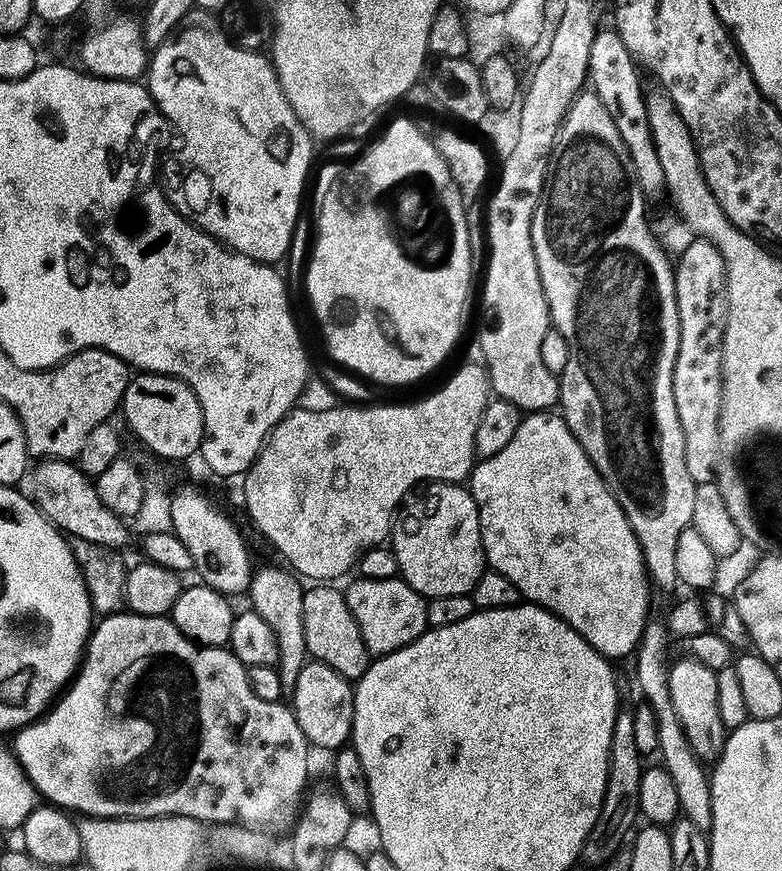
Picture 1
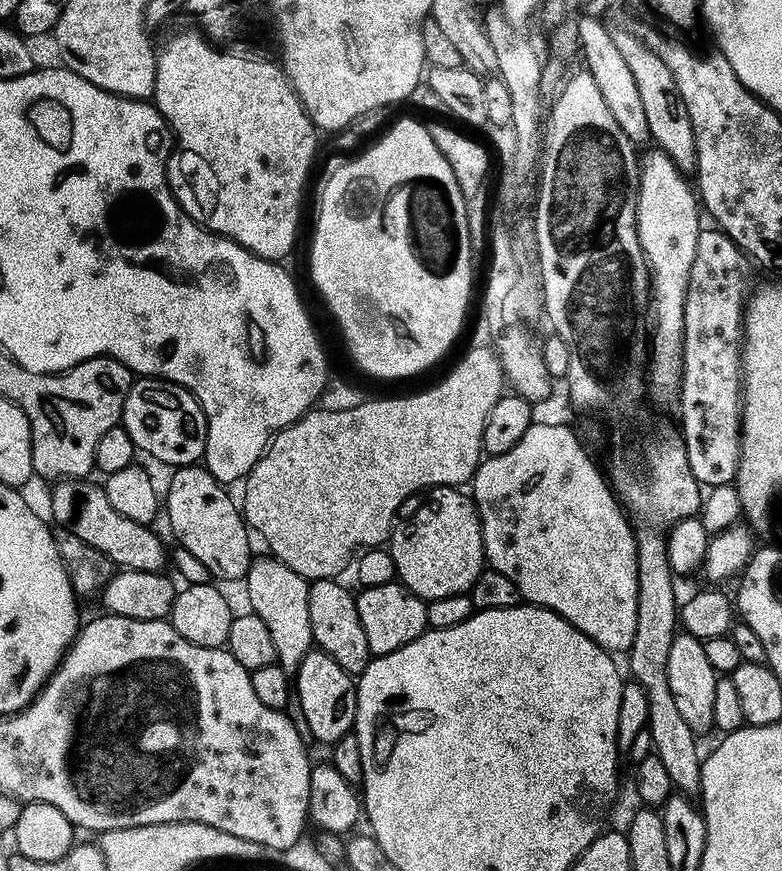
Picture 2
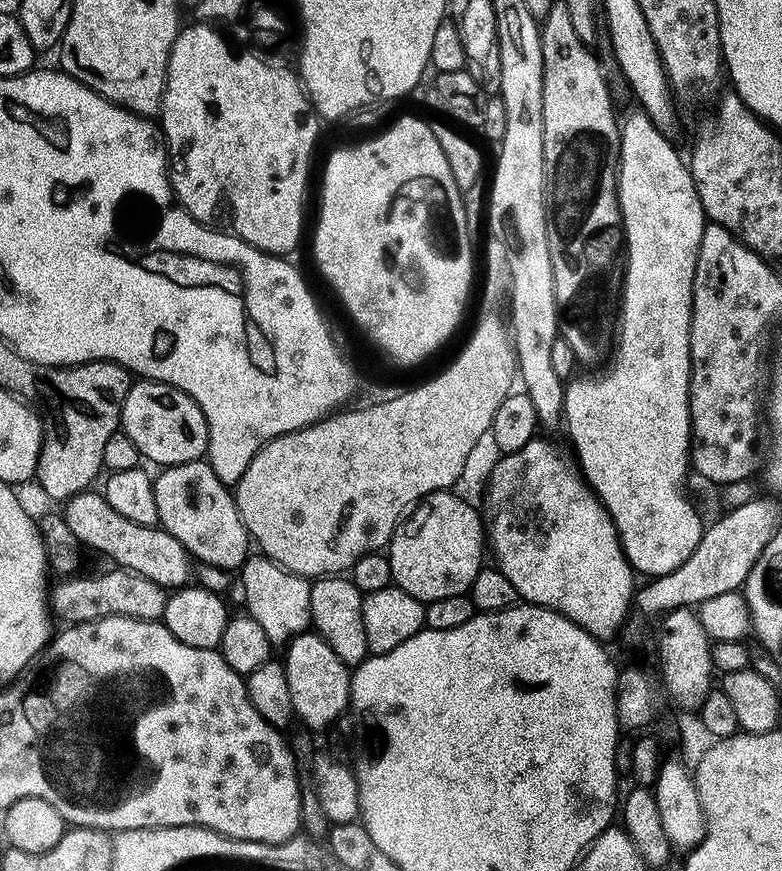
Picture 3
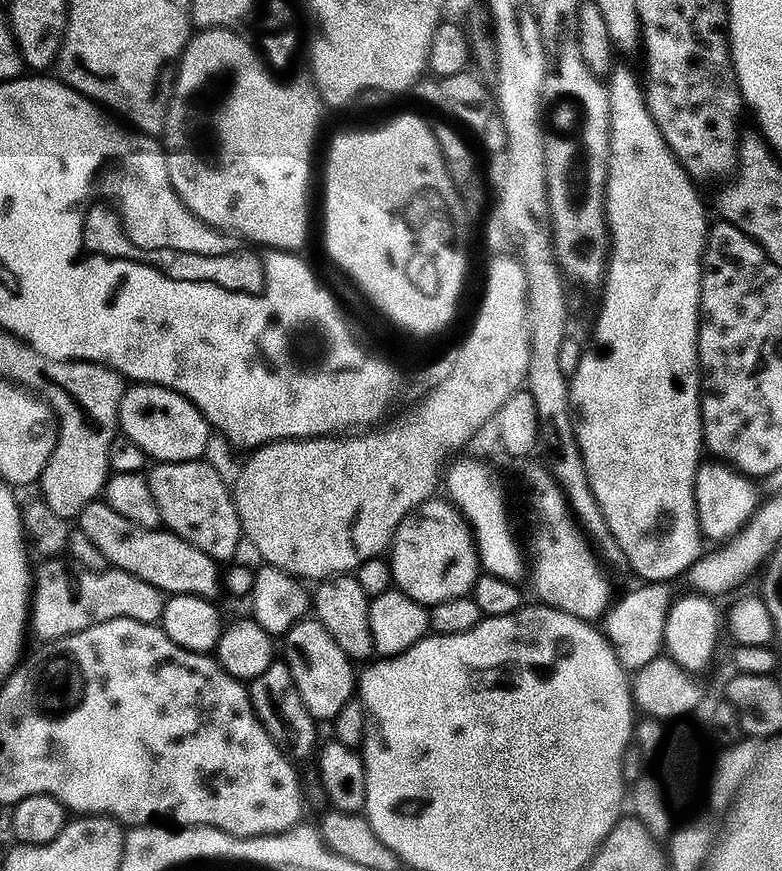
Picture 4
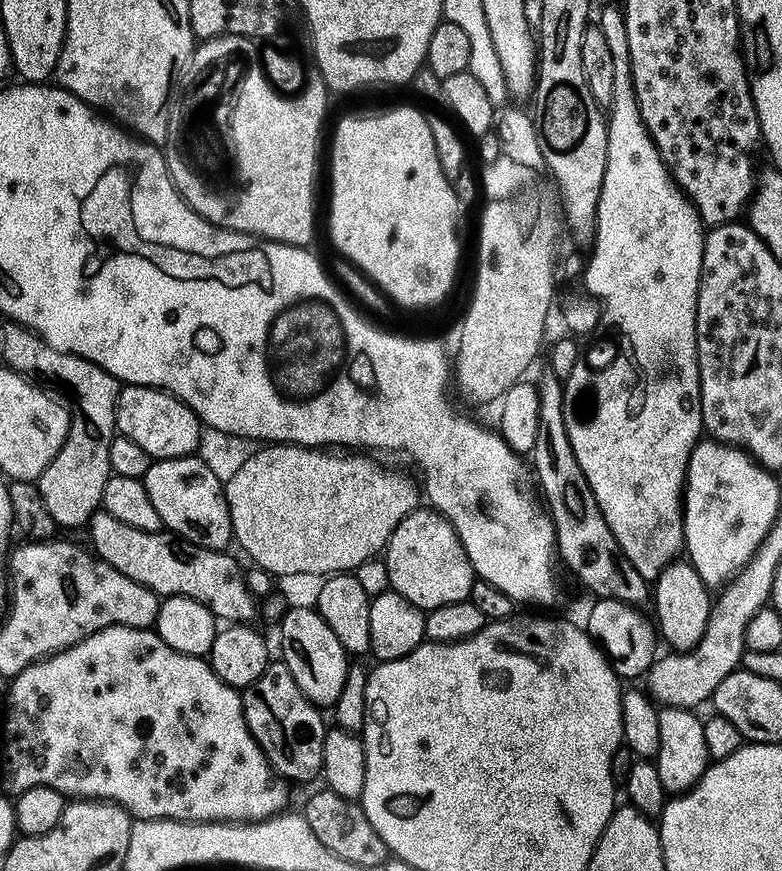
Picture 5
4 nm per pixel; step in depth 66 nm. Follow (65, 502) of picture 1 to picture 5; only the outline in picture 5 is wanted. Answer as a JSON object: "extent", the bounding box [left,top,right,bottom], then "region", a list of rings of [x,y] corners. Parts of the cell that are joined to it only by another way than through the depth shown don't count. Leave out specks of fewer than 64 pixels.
{"extent":[87,510,258,622],"region":[[[103,510],[94,513],[88,521],[87,532],[92,539],[91,551],[103,563],[118,570],[118,574],[126,574],[126,578],[146,586],[161,598],[194,598],[205,604],[220,622],[248,622],[252,615],[257,615],[258,604],[247,588],[245,573],[236,565],[234,557],[227,556],[227,551],[203,548],[167,530],[137,530],[134,526],[126,526],[126,522],[118,522],[114,514]]]}

